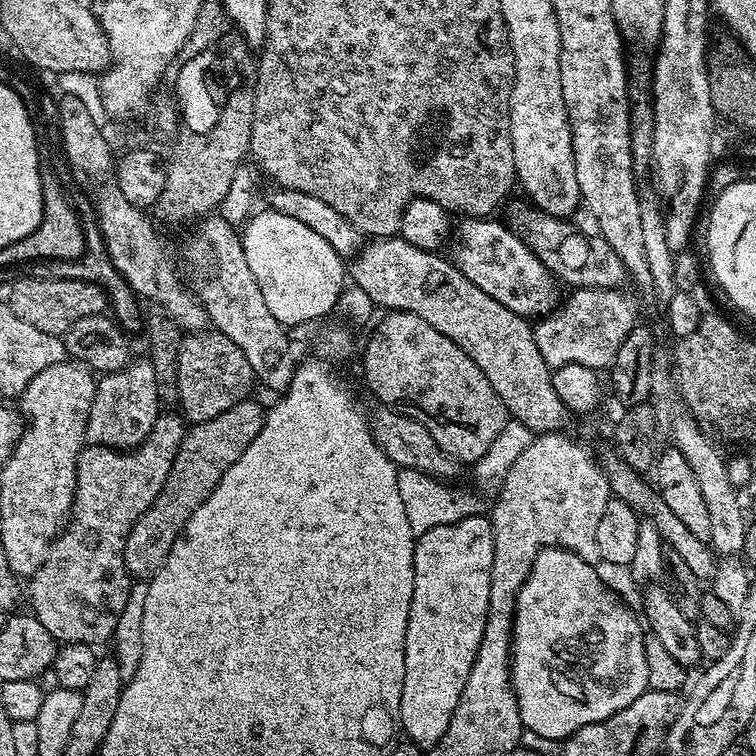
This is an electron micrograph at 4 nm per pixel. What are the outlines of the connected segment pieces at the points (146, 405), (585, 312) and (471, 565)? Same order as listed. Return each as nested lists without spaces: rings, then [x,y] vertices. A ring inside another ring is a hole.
[[[147,358],[133,359],[124,369],[103,373],[96,381],[94,402],[86,422],[88,444],[127,450],[141,444],[160,416],[162,405],[155,386],[154,367]]]
[[[578,288],[570,292],[570,296],[561,303],[560,308],[549,316],[541,317],[534,325],[534,340],[553,370],[566,365],[590,366],[597,370],[607,369],[622,346],[630,330],[636,327],[636,306],[633,300],[626,296],[623,289],[612,288]]]
[[[465,514],[450,526],[434,526],[419,536],[414,550],[414,598],[410,602],[410,618],[406,626],[404,651],[404,685],[400,699],[399,727],[411,743],[425,750],[432,748],[446,734],[454,706],[466,690],[478,646],[482,646],[482,630],[486,630],[486,614],[490,606],[490,570],[494,566],[494,534],[487,515]]]

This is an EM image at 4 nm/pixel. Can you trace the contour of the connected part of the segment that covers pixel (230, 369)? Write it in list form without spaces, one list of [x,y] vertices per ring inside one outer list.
[[[201,330],[195,334],[188,334],[180,341],[180,353],[178,354],[178,403],[179,411],[189,425],[210,422],[210,418],[218,418],[230,406],[238,406],[238,402],[249,399],[248,392],[254,385],[254,375],[249,362],[242,350],[238,348],[223,333],[215,330]]]

